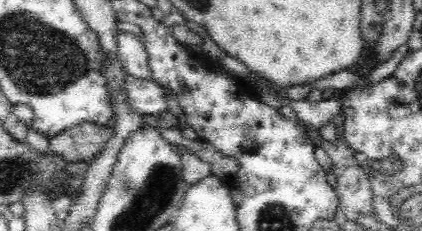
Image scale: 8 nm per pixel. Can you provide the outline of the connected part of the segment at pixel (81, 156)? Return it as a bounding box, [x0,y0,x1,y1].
[49,124,113,164]

